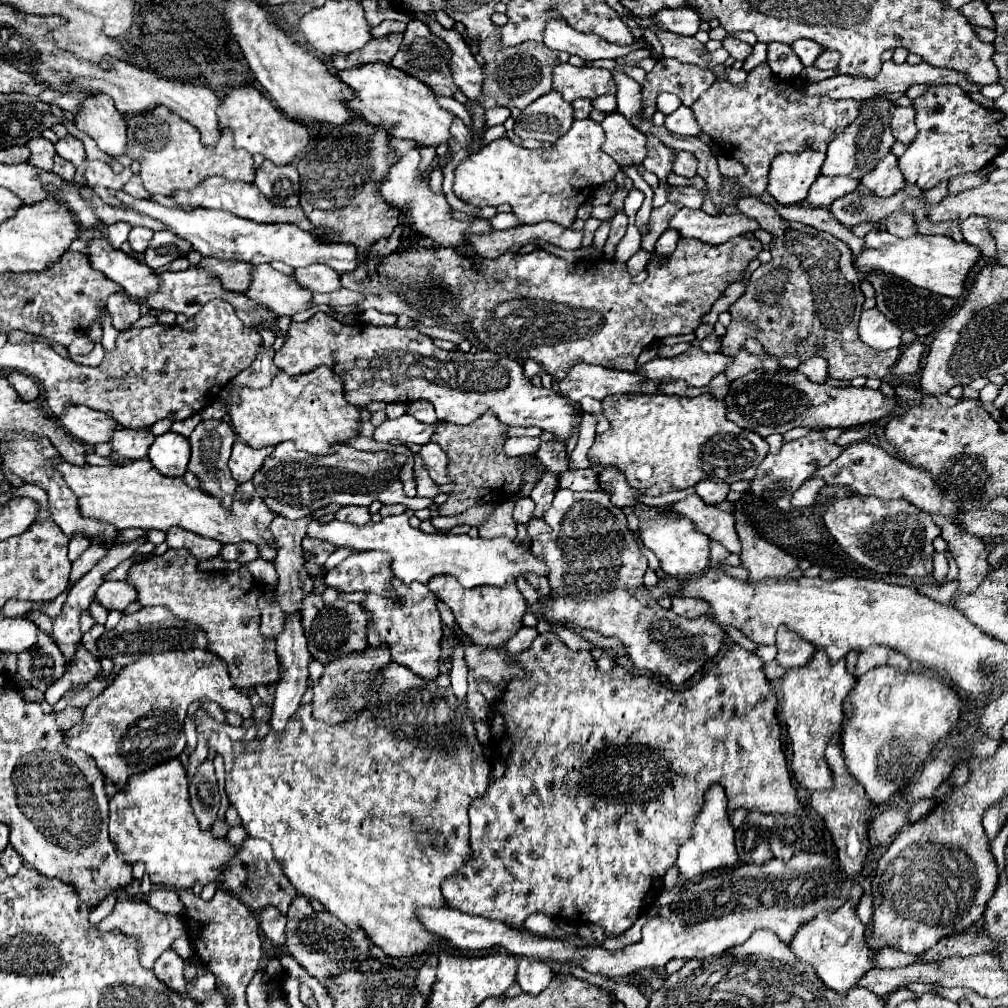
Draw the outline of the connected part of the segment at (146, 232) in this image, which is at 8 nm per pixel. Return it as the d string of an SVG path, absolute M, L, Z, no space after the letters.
M137 226L137 228L131 228L127 242L129 242L129 246L131 246L133 252L143 254L145 248L147 248L147 244L149 244L149 240L151 240L151 236L153 236L153 232L149 228Z

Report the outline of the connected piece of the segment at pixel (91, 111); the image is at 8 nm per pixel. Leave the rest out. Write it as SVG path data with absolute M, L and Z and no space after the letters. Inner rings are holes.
M87 96L75 114L75 126L89 134L99 150L111 156L123 156L127 146L123 114L113 106L111 96Z

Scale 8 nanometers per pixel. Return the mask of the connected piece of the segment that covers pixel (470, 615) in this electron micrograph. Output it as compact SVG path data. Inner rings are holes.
M435 576L427 584L435 596L439 596L455 614L461 630L481 648L501 648L505 642L523 626L523 614L527 602L517 590L515 582L507 582L503 588L481 586L481 588L463 588L453 576Z

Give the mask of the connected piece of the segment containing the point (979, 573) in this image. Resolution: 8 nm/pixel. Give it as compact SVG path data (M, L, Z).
M933 516L933 520L941 526L941 536L949 542L949 550L955 554L959 574L957 574L957 592L973 592L981 580L989 574L989 564L987 564L987 548L985 544L965 532L961 526L955 526L947 520L941 520L939 516Z

